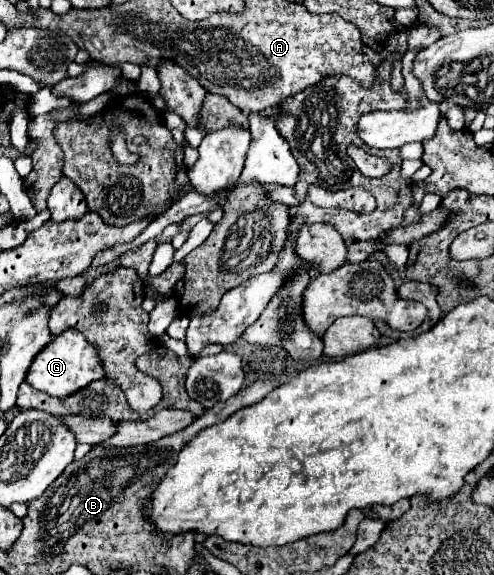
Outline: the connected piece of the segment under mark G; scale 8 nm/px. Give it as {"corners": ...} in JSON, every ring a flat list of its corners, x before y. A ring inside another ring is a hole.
{"corners":[[68,328,62,334,52,336,52,340,40,350,40,354,36,354,26,374,26,382,32,388,46,392,50,396,56,396,56,398,70,396,98,378,104,378,104,370,96,356,96,350,92,344,86,342,86,338,76,328]]}

